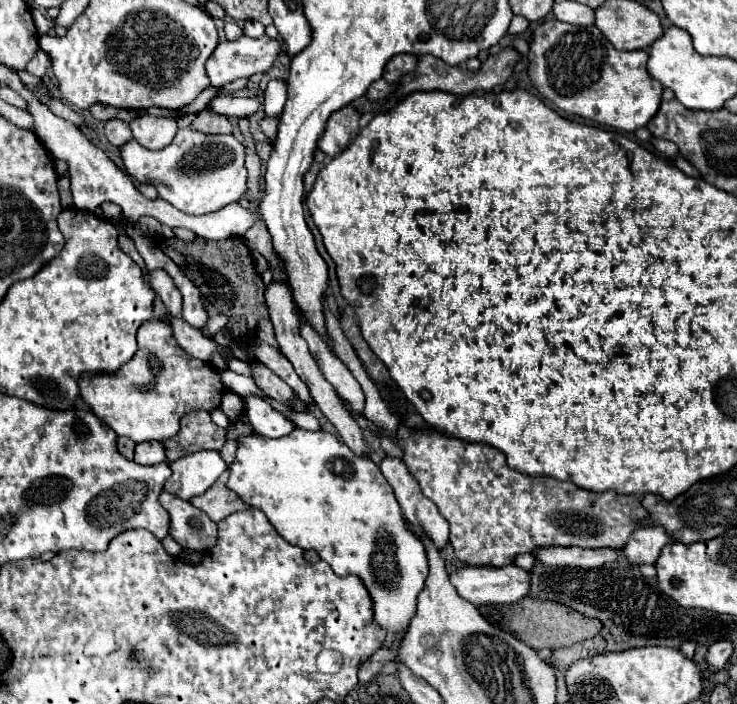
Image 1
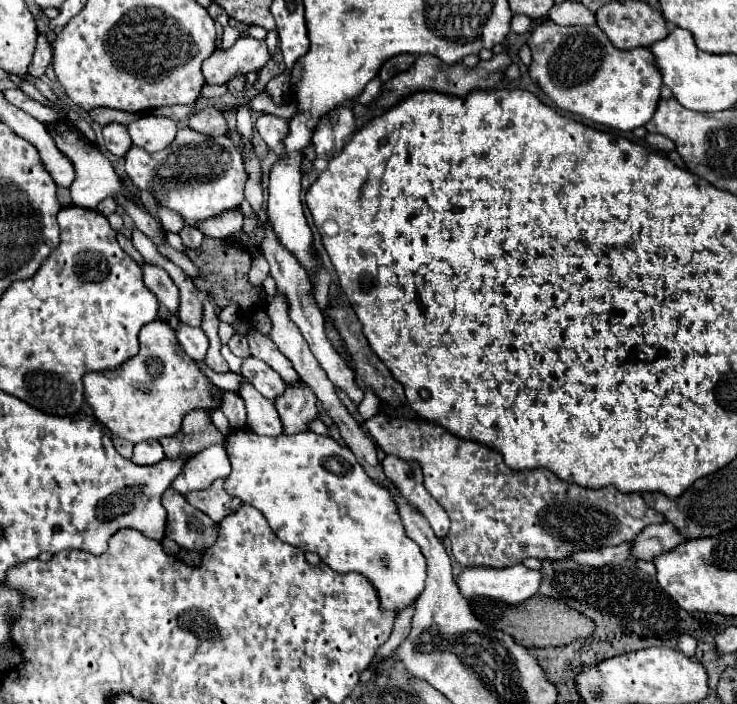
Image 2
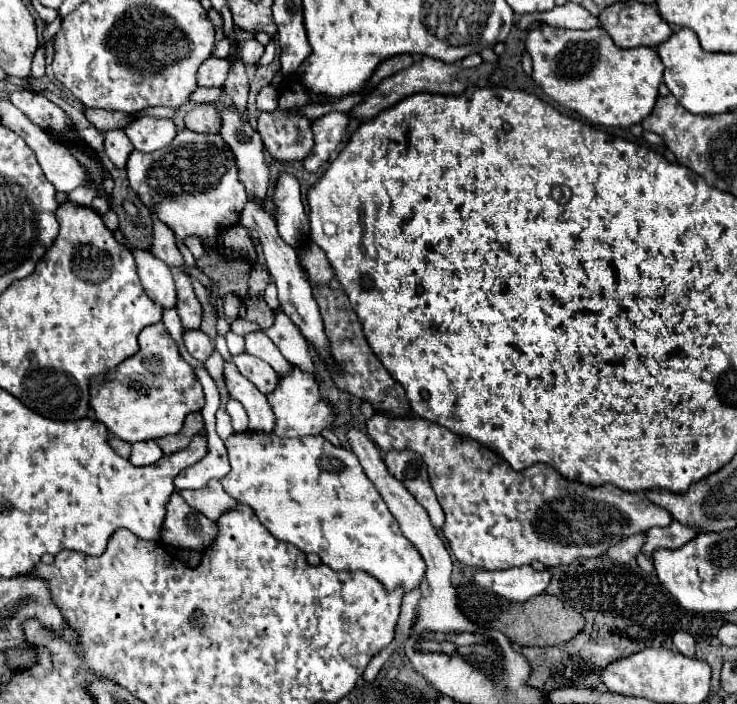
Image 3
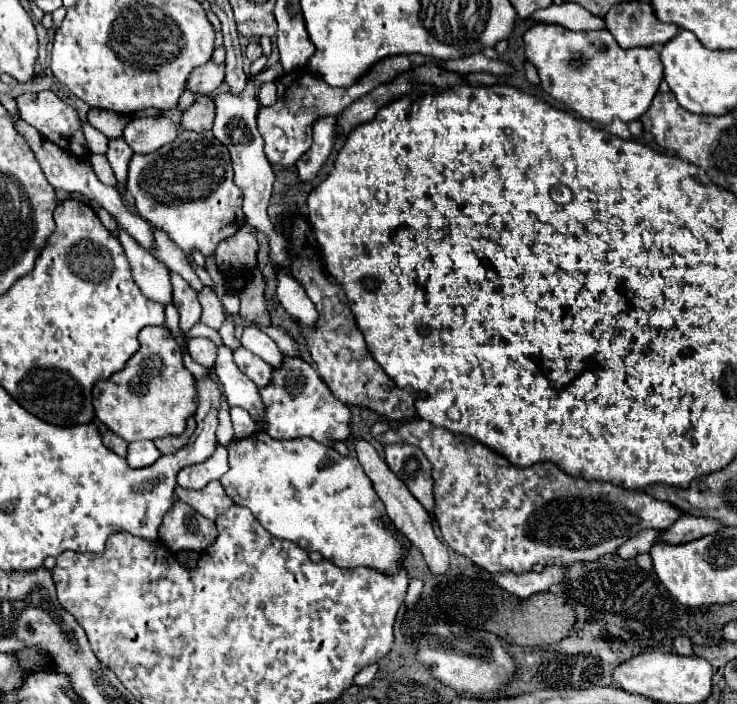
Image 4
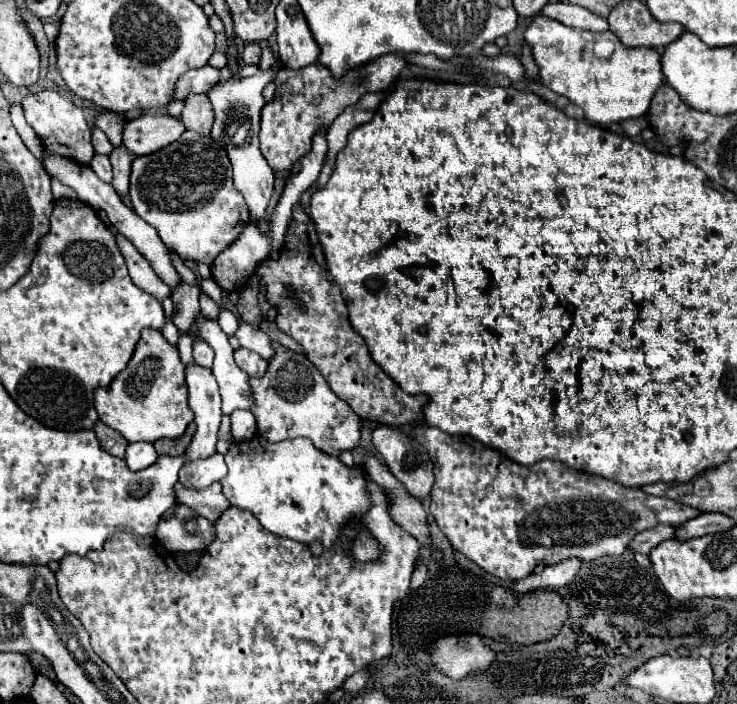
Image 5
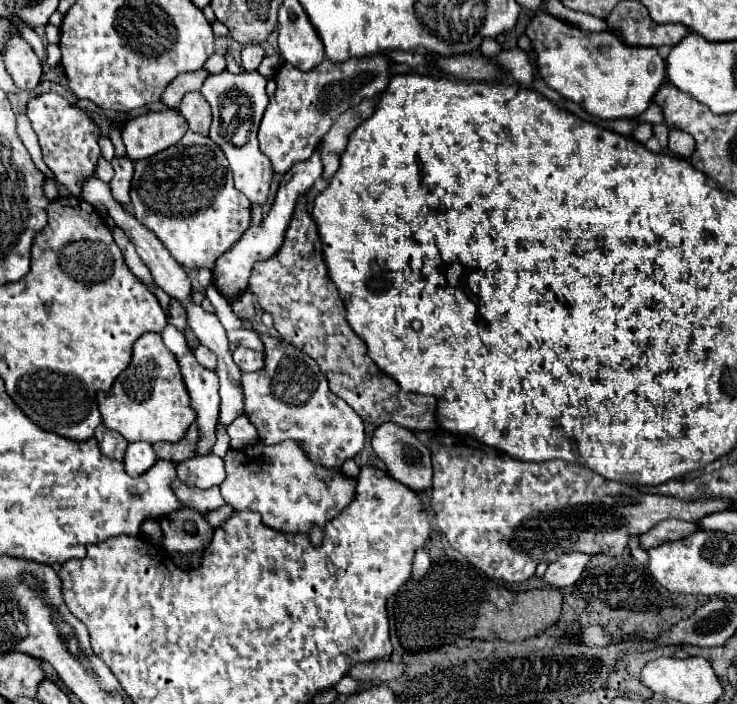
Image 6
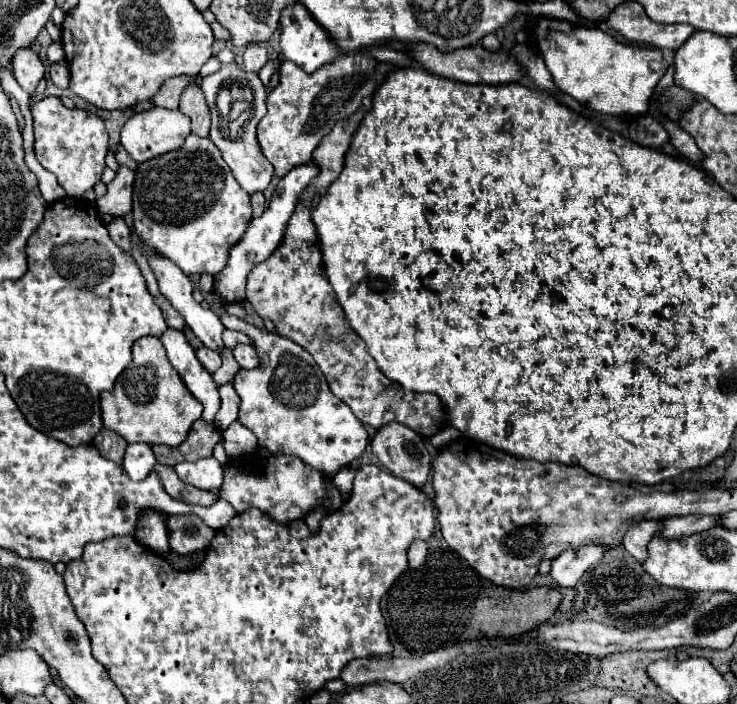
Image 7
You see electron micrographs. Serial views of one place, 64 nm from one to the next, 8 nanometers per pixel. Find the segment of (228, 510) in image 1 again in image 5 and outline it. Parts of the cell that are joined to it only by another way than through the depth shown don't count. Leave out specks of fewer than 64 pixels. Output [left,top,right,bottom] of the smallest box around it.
[176,482,230,522]

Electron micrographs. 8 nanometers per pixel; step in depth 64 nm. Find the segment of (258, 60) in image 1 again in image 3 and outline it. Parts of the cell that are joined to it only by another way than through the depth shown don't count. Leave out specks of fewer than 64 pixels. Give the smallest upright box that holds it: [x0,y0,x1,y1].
[198,38,264,86]

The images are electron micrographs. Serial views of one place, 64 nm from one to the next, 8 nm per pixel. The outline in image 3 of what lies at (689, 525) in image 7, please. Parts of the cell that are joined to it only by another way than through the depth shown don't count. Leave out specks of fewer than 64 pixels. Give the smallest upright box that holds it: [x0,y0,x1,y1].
[606,532,646,562]

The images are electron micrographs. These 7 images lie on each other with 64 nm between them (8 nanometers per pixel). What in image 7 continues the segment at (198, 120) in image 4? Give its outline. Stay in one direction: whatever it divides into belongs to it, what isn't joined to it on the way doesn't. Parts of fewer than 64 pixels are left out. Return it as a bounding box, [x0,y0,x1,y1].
[180,84,210,137]

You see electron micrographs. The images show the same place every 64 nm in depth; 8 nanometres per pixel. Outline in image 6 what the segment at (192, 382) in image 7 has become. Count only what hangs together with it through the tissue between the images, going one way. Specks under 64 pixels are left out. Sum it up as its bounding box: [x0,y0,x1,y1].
[162,324,220,454]

